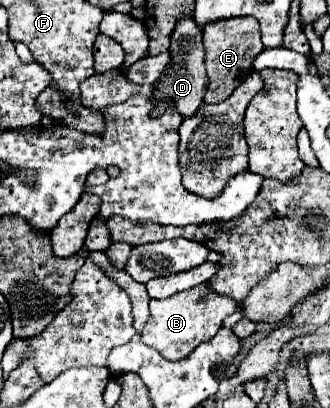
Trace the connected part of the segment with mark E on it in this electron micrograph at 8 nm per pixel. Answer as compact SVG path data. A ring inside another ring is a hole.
M232 17L226 21L214 21L204 25L202 33L202 43L206 51L206 73L210 79L204 103L220 103L250 75L252 55L264 49L260 41L260 27L258 21L252 17Z

